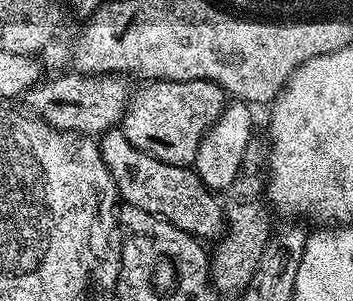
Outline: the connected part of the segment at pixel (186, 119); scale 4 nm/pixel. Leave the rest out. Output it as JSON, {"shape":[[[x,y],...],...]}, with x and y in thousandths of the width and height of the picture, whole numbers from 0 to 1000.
{"shape":[[[561,262],[558,269],[428,269],[397,302],[385,299],[371,319],[371,336],[360,349],[360,372],[348,379],[343,429],[354,455],[388,495],[445,522],[445,535],[467,535],[479,548],[530,555],[550,545],[558,522],[558,495],[569,482],[575,449],[626,389],[632,359],[643,352],[649,319],[620,279],[603,269]]]}

